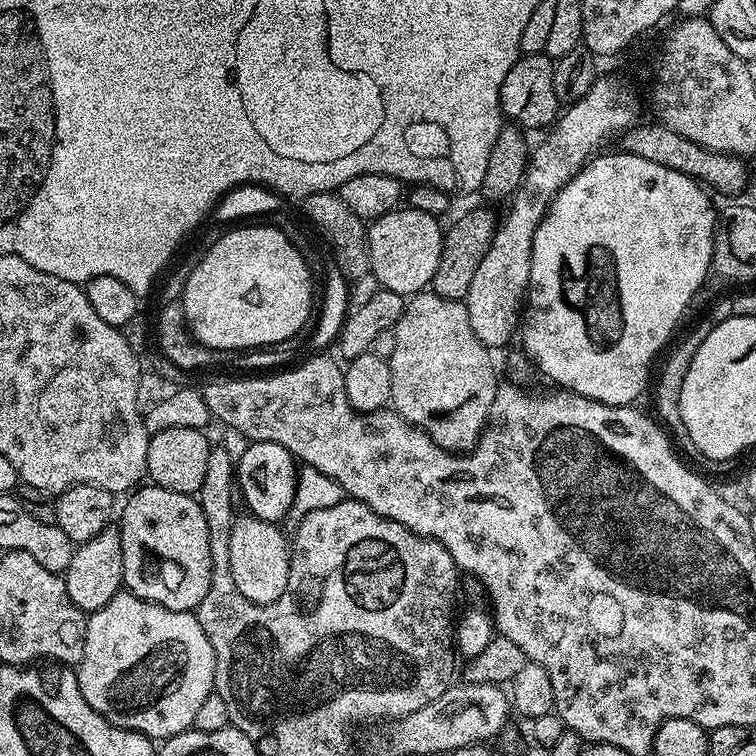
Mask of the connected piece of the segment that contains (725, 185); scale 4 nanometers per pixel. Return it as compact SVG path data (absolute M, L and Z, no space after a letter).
M640 122L629 128L619 137L619 147L638 158L650 158L654 162L658 162L658 166L666 166L670 170L684 172L709 189L717 188L720 192L740 193L747 189L750 168L744 165L747 163L741 157L727 156L725 152L715 152L706 146L698 146L698 142L690 142L690 138L682 138L682 134L674 134L674 130L670 130L664 124L651 123Z

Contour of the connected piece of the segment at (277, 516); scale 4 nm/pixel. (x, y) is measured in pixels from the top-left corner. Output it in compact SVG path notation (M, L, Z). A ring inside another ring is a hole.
M251 441L241 456L236 460L236 486L239 499L244 499L244 504L251 515L273 522L283 521L283 516L293 511L295 502L296 480L298 473L298 461L296 457L286 450L286 446L278 446L278 442Z

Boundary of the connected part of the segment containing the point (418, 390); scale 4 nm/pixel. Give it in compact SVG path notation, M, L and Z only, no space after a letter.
M430 290L417 292L404 305L402 318L398 318L394 334L394 354L390 354L391 407L403 420L423 430L433 442L448 452L463 454L477 447L488 412L496 397L498 379L492 365L493 353L474 334L470 326L468 305L464 300L442 298Z

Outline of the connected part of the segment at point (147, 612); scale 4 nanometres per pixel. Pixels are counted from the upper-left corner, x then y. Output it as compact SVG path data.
M121 590L106 606L87 617L86 638L78 667L75 669L82 698L114 726L140 732L153 742L163 742L192 727L198 709L216 686L214 646L198 622L195 611L166 610L151 604L133 592Z

